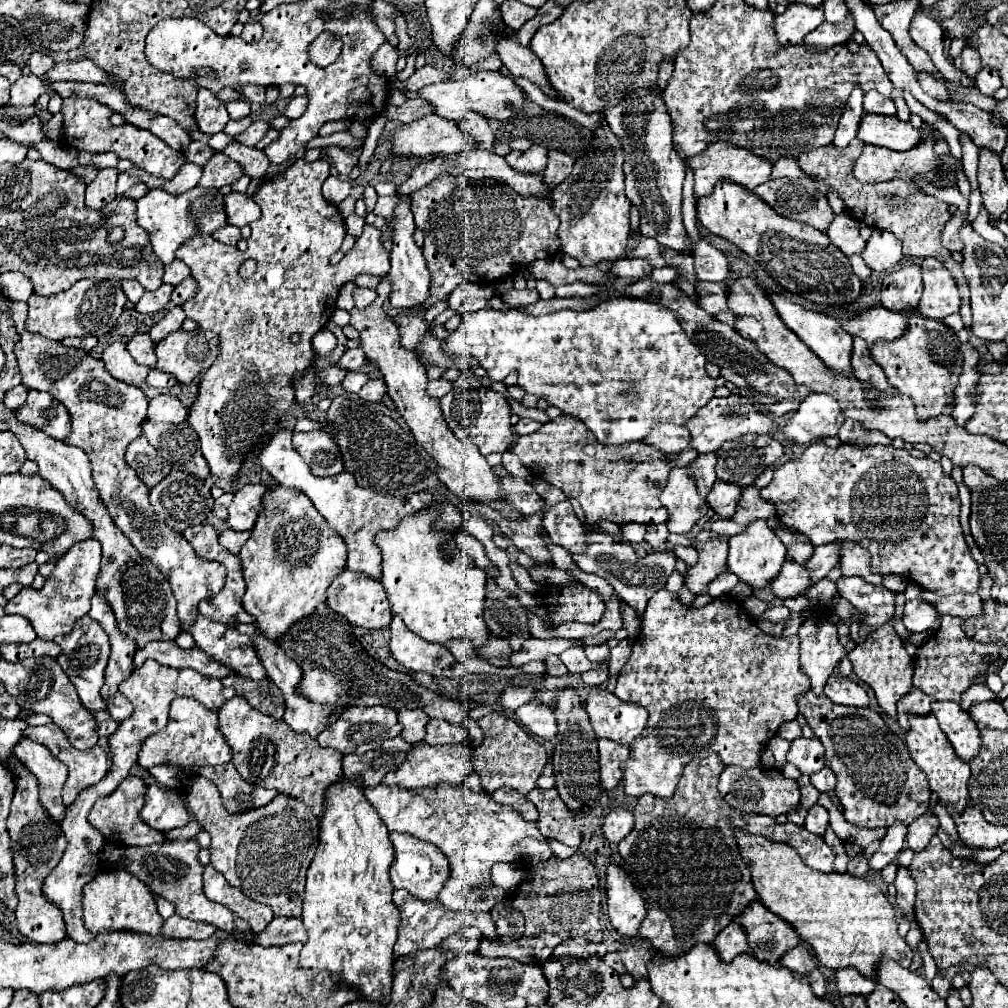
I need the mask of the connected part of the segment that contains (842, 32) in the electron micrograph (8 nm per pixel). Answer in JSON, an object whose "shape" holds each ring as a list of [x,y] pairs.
{"shape":[[[850,16],[850,20],[846,20],[846,24],[830,24],[824,22],[820,24],[820,28],[816,28],[814,32],[810,32],[806,36],[806,44],[812,46],[814,50],[822,52],[828,50],[834,44],[844,44],[852,34],[854,34],[854,18]]]}

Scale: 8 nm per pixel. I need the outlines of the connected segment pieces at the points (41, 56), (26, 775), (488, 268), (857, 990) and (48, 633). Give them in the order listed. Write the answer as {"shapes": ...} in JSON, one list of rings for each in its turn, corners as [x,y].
{"shapes":[[[[34,52],[32,58],[30,58],[30,62],[28,62],[28,66],[30,66],[30,70],[32,70],[34,76],[42,78],[42,76],[46,76],[46,72],[50,68],[56,66],[56,62],[48,54],[44,54],[44,52]]],[[[14,760],[14,768],[18,768],[18,784],[16,784],[16,794],[12,800],[12,808],[10,808],[10,816],[8,816],[8,832],[12,838],[12,850],[14,850],[14,868],[16,868],[16,896],[18,896],[18,908],[16,908],[16,928],[18,932],[28,938],[30,942],[38,942],[38,944],[50,944],[50,942],[60,942],[66,938],[66,928],[64,928],[64,920],[62,920],[62,912],[58,908],[54,908],[54,904],[50,904],[44,894],[42,894],[42,882],[44,878],[50,874],[50,870],[60,862],[62,858],[62,850],[66,848],[66,838],[62,836],[60,824],[54,822],[40,806],[38,802],[38,782],[34,780],[34,776],[30,774],[30,770],[26,766],[22,766],[22,762]]],[[[440,174],[424,188],[412,192],[410,198],[416,228],[426,236],[422,250],[432,280],[430,300],[426,300],[422,308],[410,308],[410,314],[390,316],[400,332],[400,344],[406,350],[414,350],[430,330],[430,324],[424,320],[426,310],[448,298],[458,284],[468,280],[490,284],[508,276],[510,266],[528,266],[534,260],[560,252],[560,240],[556,236],[560,220],[554,214],[552,204],[534,200],[534,196],[518,196],[516,192],[510,192],[508,184]]],[[[842,968],[836,972],[836,988],[840,996],[848,994],[858,994],[858,996],[868,996],[874,990],[876,982],[862,976],[856,968]]],[[[86,540],[74,544],[66,556],[56,562],[54,572],[46,578],[40,590],[24,588],[6,604],[6,614],[20,614],[30,620],[40,640],[54,640],[58,634],[70,634],[74,622],[90,612],[90,598],[96,592],[96,578],[100,572],[100,544],[98,540]]]]}

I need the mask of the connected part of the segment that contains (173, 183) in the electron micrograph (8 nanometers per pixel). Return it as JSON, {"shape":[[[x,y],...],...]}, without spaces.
{"shape":[[[186,162],[180,166],[176,176],[172,180],[164,180],[164,184],[160,188],[164,188],[170,194],[184,194],[200,182],[200,176],[202,176],[202,168],[192,162]]]}

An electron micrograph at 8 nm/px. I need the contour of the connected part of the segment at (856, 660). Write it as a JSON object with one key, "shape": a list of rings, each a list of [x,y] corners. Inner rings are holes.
{"shape":[[[892,622],[882,624],[876,632],[872,632],[872,636],[864,644],[858,644],[852,652],[848,652],[848,660],[852,662],[854,674],[874,690],[882,712],[892,716],[894,720],[898,720],[896,702],[912,690],[914,660],[908,656],[902,640],[894,632]]]}

